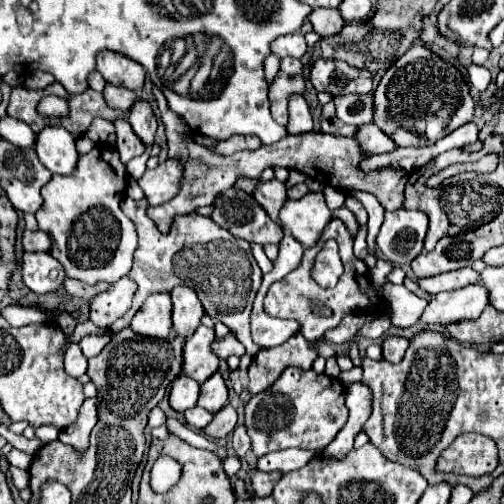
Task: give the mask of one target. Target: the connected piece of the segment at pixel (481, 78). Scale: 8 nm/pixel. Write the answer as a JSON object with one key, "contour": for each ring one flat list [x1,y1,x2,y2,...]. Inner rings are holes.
{"contour":[[474,63,466,67,466,73,468,73,468,83,478,91,486,91,486,87,492,81,492,73,486,67,480,67]]}

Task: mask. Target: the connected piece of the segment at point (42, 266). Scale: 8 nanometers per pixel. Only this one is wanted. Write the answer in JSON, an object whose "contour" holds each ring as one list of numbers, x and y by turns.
{"contour":[[24,253,22,277,30,291,38,295,56,291,66,279,64,267,50,253]]}

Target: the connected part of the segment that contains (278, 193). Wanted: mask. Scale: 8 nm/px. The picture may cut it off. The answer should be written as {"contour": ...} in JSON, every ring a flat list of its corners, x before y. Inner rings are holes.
{"contour":[[276,179,266,181,254,191,254,199,268,213,268,217,272,217,272,221,278,221,278,211,284,205,284,201,288,199,286,197,286,187,284,187,284,183,280,183]]}

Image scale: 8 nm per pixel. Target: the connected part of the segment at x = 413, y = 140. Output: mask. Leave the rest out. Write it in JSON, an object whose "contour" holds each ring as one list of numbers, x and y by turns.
{"contour":[[420,43,412,45,400,59,396,59,388,67,388,71,384,73,384,77,380,79,380,83,372,95,376,101,376,117,372,119,372,123,376,123,384,133,388,133,388,137,392,137,392,141,398,147,432,145,438,139,452,133,462,123,468,123,474,113,474,99,468,93,468,85,464,83,462,73,456,67,452,67,450,63,442,61,438,55,430,53]]}

